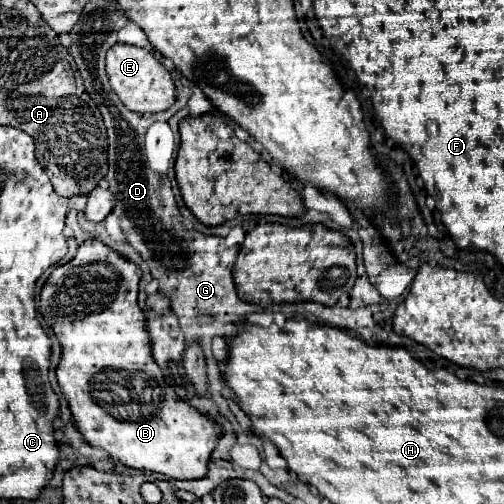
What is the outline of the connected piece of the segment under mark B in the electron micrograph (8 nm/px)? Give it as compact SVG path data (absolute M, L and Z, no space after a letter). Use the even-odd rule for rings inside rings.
M84 241L80 247L78 247L78 253L72 261L64 263L64 265L58 265L50 277L46 279L44 287L42 287L42 293L40 293L40 313L42 317L46 319L46 323L50 323L54 335L58 337L60 345L62 345L62 357L60 357L60 363L56 367L56 377L58 377L58 385L68 401L68 407L70 407L70 413L74 417L74 423L76 423L76 429L80 431L80 435L84 437L84 441L88 445L92 445L94 449L100 449L100 451L106 451L112 459L120 461L122 465L126 467L132 467L132 469L140 469L140 471L154 471L154 473L162 473L166 477L172 477L172 479L200 479L206 475L206 469L208 469L208 459L210 459L210 453L216 445L216 439L218 435L222 433L222 429L208 417L204 417L202 413L198 413L196 409L192 409L186 401L182 401L170 387L166 389L166 383L162 379L162 371L158 369L156 361L152 359L152 351L150 351L150 339L146 335L146 329L144 329L144 323L146 323L146 317L144 313L140 311L136 299L138 299L138 281L140 281L140 275L142 271L138 269L138 265L126 261L122 255L118 255L116 251L112 251L110 247L106 247L104 243L100 241Z

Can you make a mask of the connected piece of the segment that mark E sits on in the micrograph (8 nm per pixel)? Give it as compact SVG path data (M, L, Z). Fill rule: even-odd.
M124 43L112 45L106 53L106 71L108 71L108 79L114 93L134 113L142 113L142 115L158 113L158 111L168 109L176 101L172 75L160 65L160 61L156 61L156 57L150 51L142 47L124 45Z

